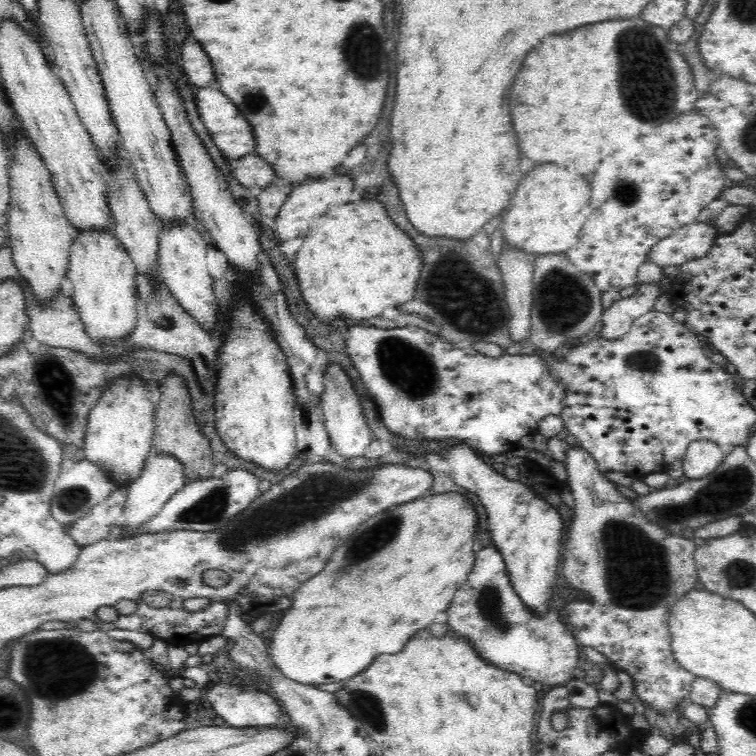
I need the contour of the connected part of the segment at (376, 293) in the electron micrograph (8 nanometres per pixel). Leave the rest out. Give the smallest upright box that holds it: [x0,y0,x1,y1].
[294,200,422,318]

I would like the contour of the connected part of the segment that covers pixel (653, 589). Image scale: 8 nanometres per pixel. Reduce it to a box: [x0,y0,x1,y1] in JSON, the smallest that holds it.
[562,445,745,715]

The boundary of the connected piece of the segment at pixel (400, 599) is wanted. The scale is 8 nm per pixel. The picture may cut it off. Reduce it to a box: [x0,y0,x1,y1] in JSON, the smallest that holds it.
[268,492,478,684]

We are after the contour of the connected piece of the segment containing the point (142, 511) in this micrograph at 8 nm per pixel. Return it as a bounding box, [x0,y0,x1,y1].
[122,454,185,529]

